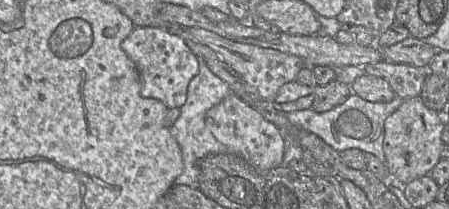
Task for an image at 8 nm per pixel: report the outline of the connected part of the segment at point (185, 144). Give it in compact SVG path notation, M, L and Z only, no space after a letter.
M198 59L199 71L190 80L187 88L187 97L180 108L180 116L169 129L177 141L183 156L183 172L175 179L176 185L187 185L198 188L199 161L210 154L229 152L227 147L220 143L209 130L206 124L206 112L231 93L226 82L216 76L202 59Z

